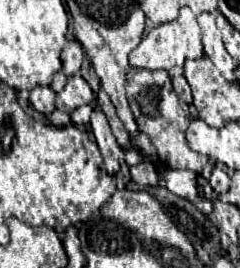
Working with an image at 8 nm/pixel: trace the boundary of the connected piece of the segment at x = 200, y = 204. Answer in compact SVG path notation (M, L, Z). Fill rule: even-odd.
M181 169L181 171L169 171L163 179L165 179L165 187L173 195L191 201L201 213L205 213L209 217L213 211L213 201L209 201L207 197L201 195L197 177L199 177L199 173L195 173L191 169Z

